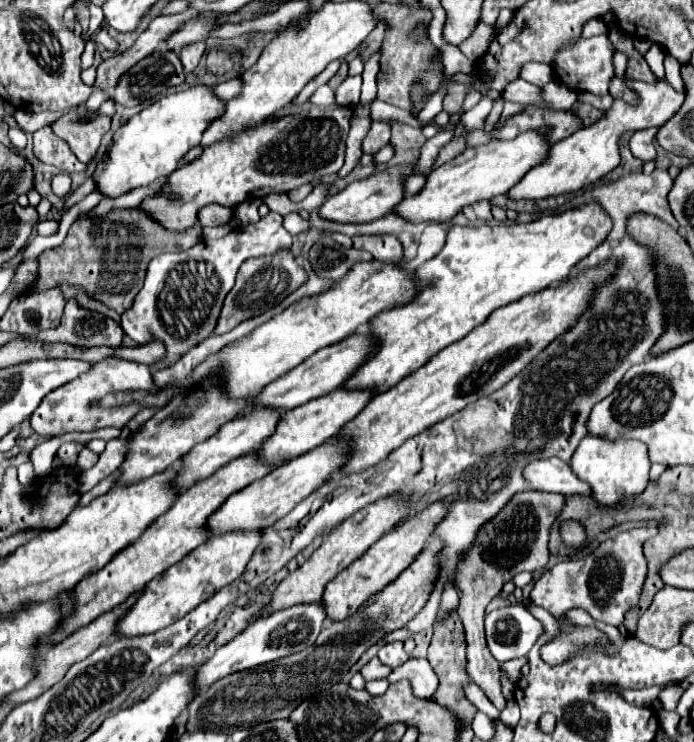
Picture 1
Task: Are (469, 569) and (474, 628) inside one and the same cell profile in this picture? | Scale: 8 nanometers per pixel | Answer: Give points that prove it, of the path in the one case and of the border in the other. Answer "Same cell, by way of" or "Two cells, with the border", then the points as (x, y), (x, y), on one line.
Same cell, by way of (470, 623)

